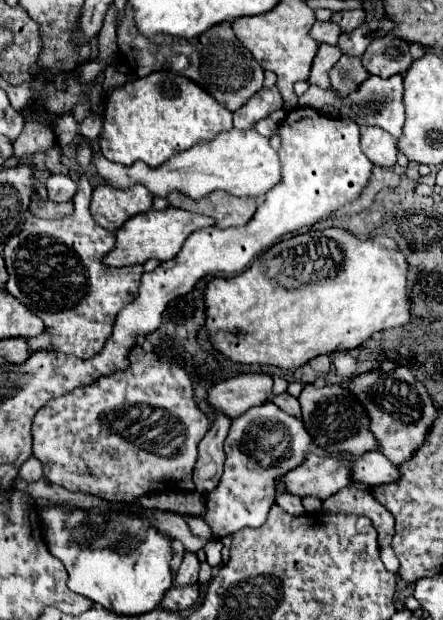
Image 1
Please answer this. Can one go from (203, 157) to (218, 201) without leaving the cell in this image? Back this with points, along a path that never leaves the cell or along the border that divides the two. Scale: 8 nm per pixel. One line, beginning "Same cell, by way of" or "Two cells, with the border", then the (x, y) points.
Two cells, with the border (167, 197), (170, 192), (182, 191), (190, 196), (190, 198), (200, 199), (216, 190), (225, 190), (234, 196), (252, 197), (258, 200)

